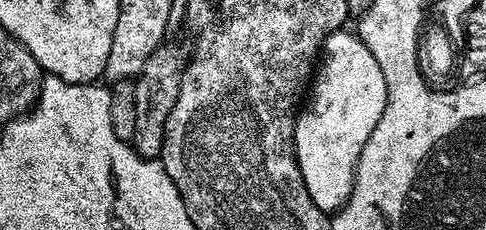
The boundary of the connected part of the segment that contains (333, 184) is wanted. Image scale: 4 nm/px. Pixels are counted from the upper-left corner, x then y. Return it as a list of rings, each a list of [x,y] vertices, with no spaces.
[[[347,31],[328,32],[323,40],[321,63],[314,69],[309,84],[311,101],[304,112],[302,109],[296,115],[293,129],[293,153],[305,190],[309,190],[309,198],[317,202],[320,210],[328,214],[338,212],[351,197],[351,191],[355,189],[355,163],[361,158],[361,150],[365,150],[365,142],[369,142],[369,134],[373,134],[373,124],[381,122],[381,114],[387,105],[385,74],[381,74],[377,58],[369,54],[369,46],[365,46],[354,31]]]

